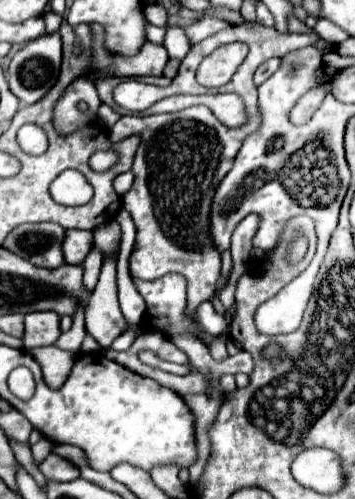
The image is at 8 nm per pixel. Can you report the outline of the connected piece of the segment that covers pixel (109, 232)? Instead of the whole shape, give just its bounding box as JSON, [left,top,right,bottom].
[95,220,121,258]

